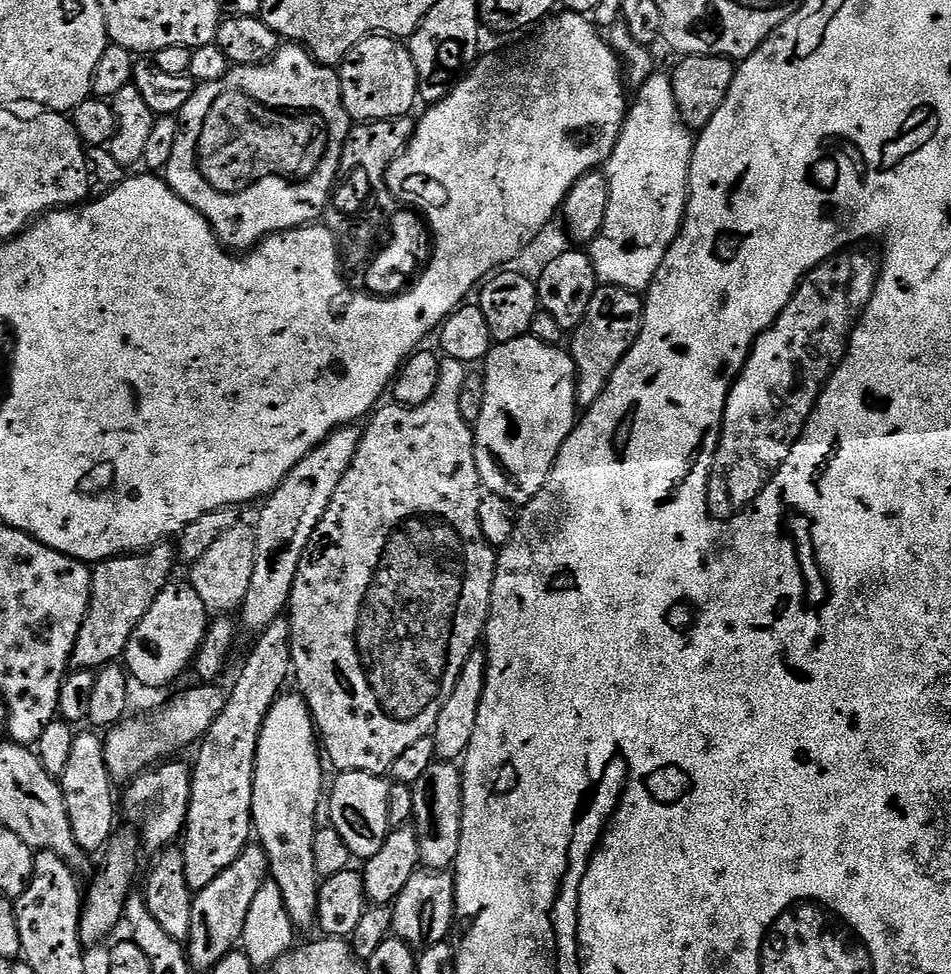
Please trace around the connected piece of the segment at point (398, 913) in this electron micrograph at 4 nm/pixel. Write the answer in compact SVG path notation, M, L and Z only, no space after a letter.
M418 870L402 886L402 894L391 905L395 939L406 942L413 950L445 943L456 920L456 881L448 872Z

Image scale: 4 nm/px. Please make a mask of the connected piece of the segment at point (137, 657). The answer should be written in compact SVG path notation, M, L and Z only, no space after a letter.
M188 582L176 583L168 583L162 594L158 594L154 606L146 610L146 618L142 618L134 634L130 634L130 642L122 657L131 679L148 688L160 688L163 684L178 679L187 668L189 671L208 634L210 614L206 606L202 606L198 590L194 590Z

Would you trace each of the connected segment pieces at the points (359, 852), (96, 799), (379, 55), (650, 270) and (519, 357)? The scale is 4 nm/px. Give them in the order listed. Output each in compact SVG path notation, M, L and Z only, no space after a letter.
M341 772L337 780L330 784L326 796L326 812L331 827L342 834L348 849L357 861L369 860L378 850L382 850L384 839L389 834L388 823L388 790L389 781L383 775L374 772Z
M95 731L80 732L74 738L74 747L70 749L70 763L66 770L59 776L60 789L66 802L66 814L70 814L70 826L74 830L74 838L86 854L92 854L99 850L107 849L108 841L111 840L113 832L117 831L116 812L118 816L118 800L112 797L114 781L110 770L106 766L104 757L103 739Z
M377 34L367 36L338 65L342 102L356 122L385 120L409 115L418 104L420 79L407 47L399 39Z
M622 18L606 30L606 39L620 60L627 87L641 88L628 109L619 140L606 165L611 186L610 206L598 238L592 240L590 255L601 285L613 284L640 294L652 285L662 258L666 258L666 250L670 250L684 225L695 137L681 121L671 77L665 73L652 76L656 68L653 49L636 41Z
M529 334L492 347L482 371L486 402L474 426L480 483L491 495L523 506L546 486L566 438L578 423L576 367L563 347L538 342Z

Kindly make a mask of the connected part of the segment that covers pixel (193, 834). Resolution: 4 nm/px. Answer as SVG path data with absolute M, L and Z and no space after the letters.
M287 617L275 619L264 632L259 633L258 642L253 646L244 665L240 668L240 673L236 676L232 688L228 692L228 701L222 710L222 714L218 714L218 718L214 718L214 722L210 726L210 730L204 735L203 740L199 741L198 749L200 753L196 756L196 764L192 769L192 794L190 796L190 806L188 807L188 823L184 826L184 834L182 837L182 851L184 861L186 862L186 882L192 887L193 893L201 892L206 886L210 886L210 882L214 882L214 878L218 878L218 874L222 874L222 870L226 870L226 866L230 866L230 862L234 862L244 853L244 849L248 847L254 836L252 826L252 799L254 798L254 770L256 769L256 751L258 750L258 738L262 734L262 726L266 722L266 714L270 714L270 710L274 706L274 702L285 691L284 683L289 683L290 677L293 675L292 670L292 648L289 645L289 622Z

